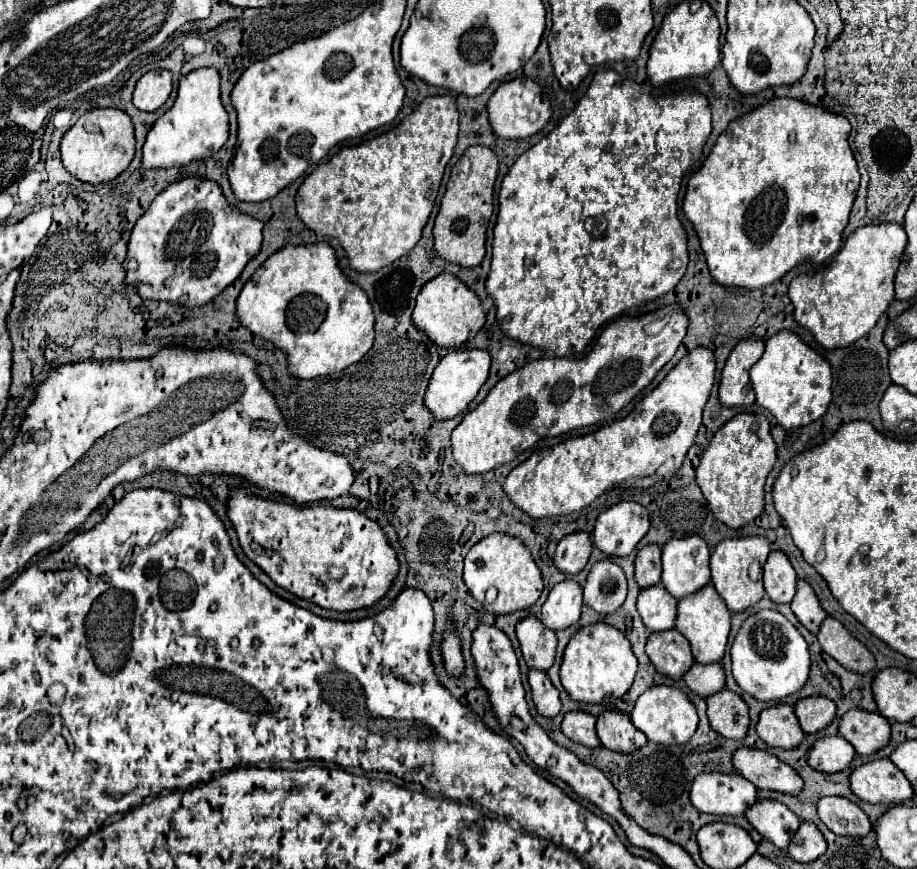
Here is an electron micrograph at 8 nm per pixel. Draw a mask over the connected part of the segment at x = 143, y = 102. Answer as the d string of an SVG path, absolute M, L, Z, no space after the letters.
M149 71L137 81L137 87L133 91L133 103L141 111L157 111L169 99L171 87L173 81L169 71Z

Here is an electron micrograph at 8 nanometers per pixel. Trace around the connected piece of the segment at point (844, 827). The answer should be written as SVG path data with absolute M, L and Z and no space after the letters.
M823 797L817 803L817 813L821 821L835 835L865 837L871 831L871 821L861 807L847 801L845 797Z

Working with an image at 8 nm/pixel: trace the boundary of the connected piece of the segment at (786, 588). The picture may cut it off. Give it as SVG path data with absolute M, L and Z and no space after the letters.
M771 551L763 567L765 591L775 603L791 603L795 595L795 569L783 551Z

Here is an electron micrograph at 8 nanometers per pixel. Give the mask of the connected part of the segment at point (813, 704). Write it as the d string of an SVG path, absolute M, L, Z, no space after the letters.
M821 695L805 697L795 703L795 715L805 733L817 733L825 725L829 725L837 713L835 703L831 699L823 699Z

